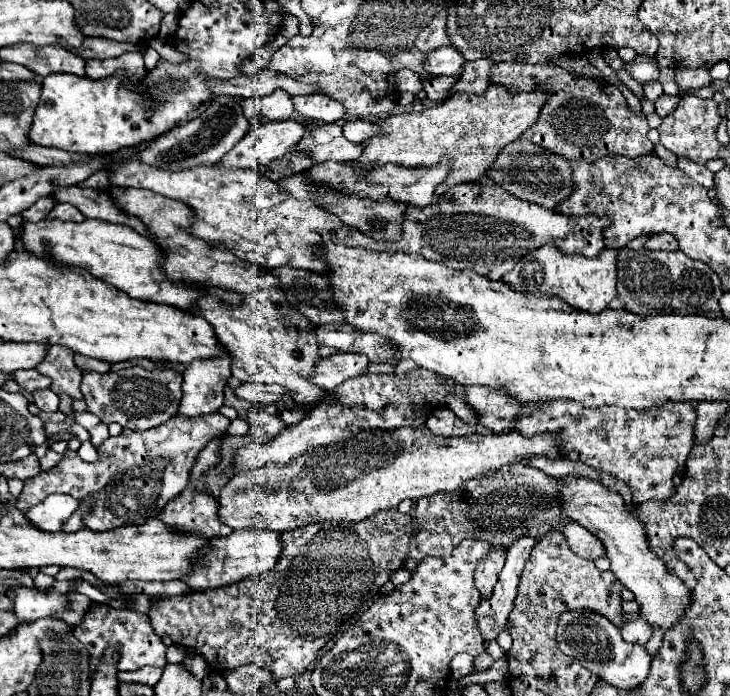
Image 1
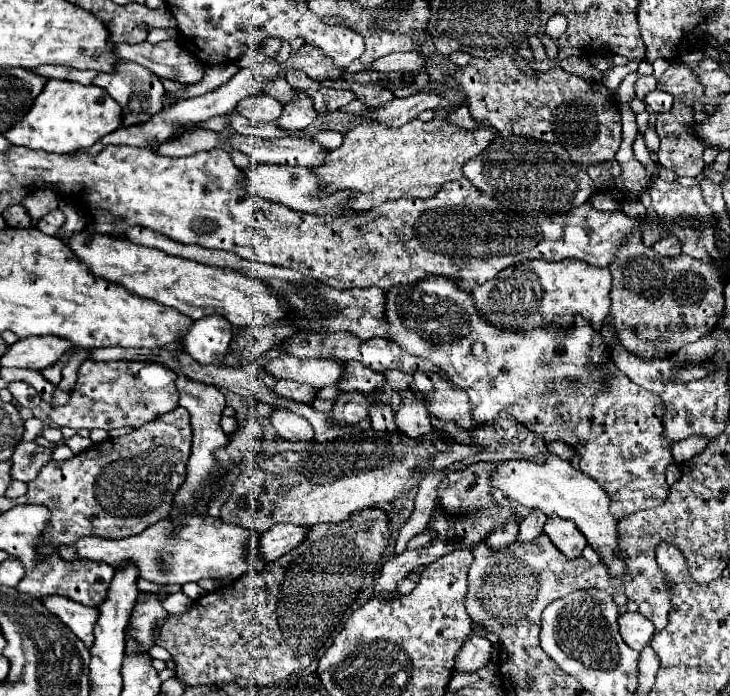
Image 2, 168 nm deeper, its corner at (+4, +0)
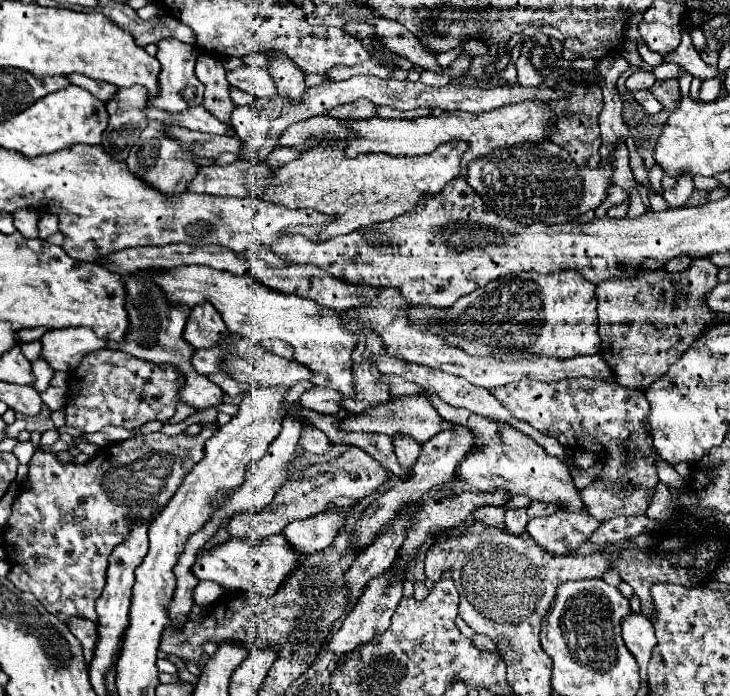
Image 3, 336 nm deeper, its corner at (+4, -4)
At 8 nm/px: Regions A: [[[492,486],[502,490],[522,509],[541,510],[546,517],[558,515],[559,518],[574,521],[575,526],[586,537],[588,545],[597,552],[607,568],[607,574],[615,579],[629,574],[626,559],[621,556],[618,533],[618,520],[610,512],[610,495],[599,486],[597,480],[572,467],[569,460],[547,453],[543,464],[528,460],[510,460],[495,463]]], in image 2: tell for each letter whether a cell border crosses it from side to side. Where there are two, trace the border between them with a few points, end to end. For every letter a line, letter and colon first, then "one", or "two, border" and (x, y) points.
A: one

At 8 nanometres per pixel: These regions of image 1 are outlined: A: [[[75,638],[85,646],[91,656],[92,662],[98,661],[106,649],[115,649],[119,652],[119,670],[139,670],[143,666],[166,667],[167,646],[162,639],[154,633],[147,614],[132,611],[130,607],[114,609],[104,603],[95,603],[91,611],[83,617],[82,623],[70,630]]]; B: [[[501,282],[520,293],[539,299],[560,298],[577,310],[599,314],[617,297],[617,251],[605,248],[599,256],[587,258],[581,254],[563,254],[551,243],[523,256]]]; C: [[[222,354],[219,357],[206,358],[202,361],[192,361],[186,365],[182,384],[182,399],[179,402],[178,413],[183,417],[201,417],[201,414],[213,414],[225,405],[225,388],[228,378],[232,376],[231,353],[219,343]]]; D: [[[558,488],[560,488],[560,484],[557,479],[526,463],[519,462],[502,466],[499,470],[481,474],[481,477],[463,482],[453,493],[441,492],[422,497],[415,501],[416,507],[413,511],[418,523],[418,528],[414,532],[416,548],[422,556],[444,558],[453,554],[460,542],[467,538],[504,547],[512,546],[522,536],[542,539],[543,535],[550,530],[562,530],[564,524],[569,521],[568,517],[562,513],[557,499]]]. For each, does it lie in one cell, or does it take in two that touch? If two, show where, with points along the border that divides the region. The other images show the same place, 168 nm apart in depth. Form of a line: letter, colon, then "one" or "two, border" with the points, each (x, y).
A: one
B: one
C: one
D: one

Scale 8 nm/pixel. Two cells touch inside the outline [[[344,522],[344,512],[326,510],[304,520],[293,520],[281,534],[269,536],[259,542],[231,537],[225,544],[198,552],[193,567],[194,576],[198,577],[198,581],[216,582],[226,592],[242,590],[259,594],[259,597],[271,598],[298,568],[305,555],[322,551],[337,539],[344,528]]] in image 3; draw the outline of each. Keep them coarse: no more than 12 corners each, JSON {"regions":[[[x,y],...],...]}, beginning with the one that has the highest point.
{"regions":[[[344,512],[293,520],[282,534],[305,556],[340,535]],[[284,534],[200,550],[193,573],[271,598],[304,555]]]}

